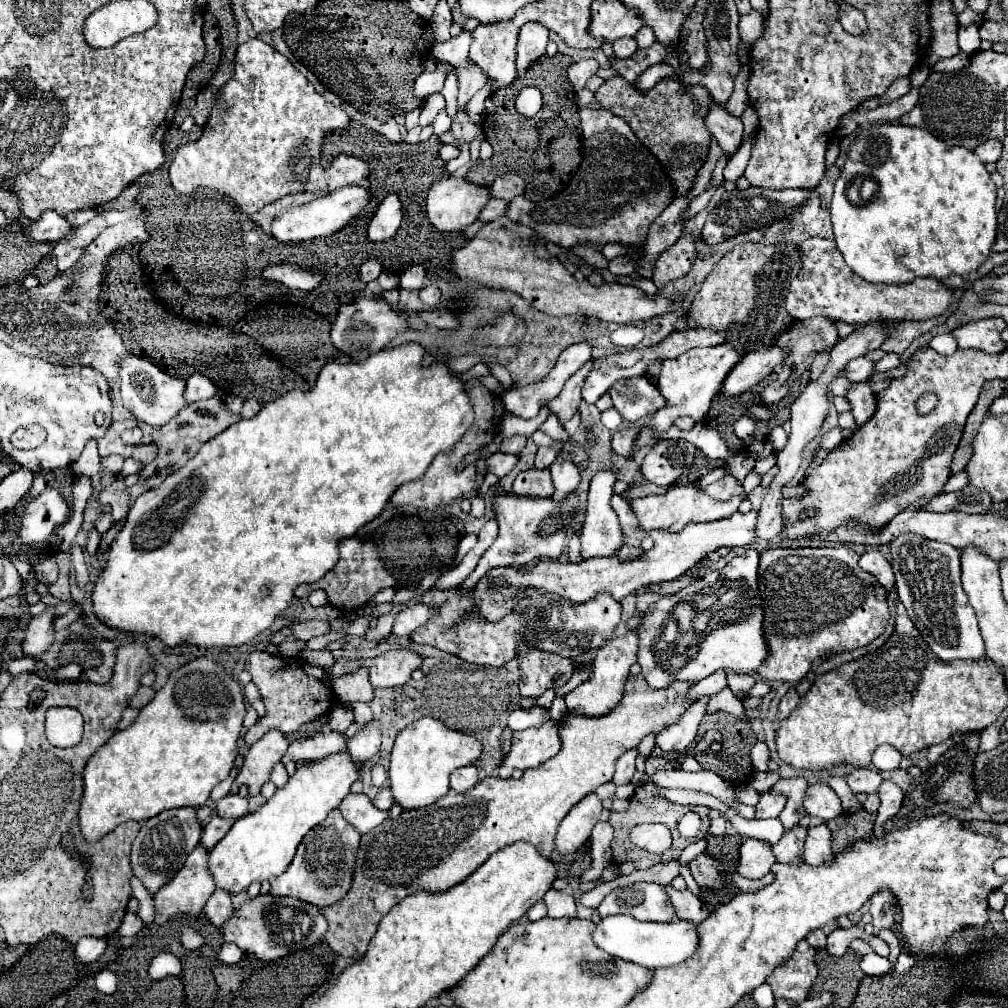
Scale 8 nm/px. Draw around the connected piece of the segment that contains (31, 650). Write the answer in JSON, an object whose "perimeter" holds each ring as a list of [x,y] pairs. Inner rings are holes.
{"perimeter":[[[46,608],[44,614],[34,616],[26,628],[26,638],[22,644],[22,652],[28,658],[36,658],[42,652],[46,652],[46,648],[52,644],[54,640],[54,608]]]}

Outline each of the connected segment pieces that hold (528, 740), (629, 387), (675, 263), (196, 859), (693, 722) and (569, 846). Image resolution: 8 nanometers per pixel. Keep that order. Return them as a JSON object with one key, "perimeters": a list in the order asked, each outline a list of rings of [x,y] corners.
{"perimeters":[[[[544,720],[544,724],[538,728],[514,732],[512,748],[500,766],[500,778],[508,778],[512,770],[536,768],[542,762],[550,760],[560,748],[562,740],[558,736],[556,720]]],[[[646,376],[618,380],[610,388],[610,396],[614,408],[622,414],[624,420],[630,422],[636,422],[644,416],[652,416],[654,412],[658,412],[658,408],[666,406],[664,396]]],[[[686,234],[656,260],[652,280],[656,282],[658,290],[662,290],[670,280],[678,280],[680,276],[688,274],[694,260],[696,260],[696,242],[692,236]]],[[[198,846],[174,880],[154,894],[154,904],[164,916],[172,916],[176,912],[198,916],[214,890],[214,878],[208,868],[208,850]]],[[[710,696],[698,698],[694,704],[690,704],[690,708],[680,716],[676,724],[660,730],[656,736],[656,746],[660,746],[660,750],[664,752],[684,752],[696,738],[698,724],[706,714],[708,698]]],[[[594,792],[586,794],[568,812],[568,816],[562,820],[558,828],[558,834],[556,834],[558,854],[566,856],[566,854],[576,852],[582,846],[582,842],[590,836],[594,824],[600,820],[600,812],[602,812],[600,798]]]]}

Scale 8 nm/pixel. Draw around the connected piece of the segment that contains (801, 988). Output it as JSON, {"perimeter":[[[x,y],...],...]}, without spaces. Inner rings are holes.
{"perimeter":[[[802,940],[796,946],[794,956],[768,976],[766,982],[772,986],[772,992],[776,998],[786,998],[794,1002],[806,1000],[816,980],[814,952],[816,950],[806,940]]]}

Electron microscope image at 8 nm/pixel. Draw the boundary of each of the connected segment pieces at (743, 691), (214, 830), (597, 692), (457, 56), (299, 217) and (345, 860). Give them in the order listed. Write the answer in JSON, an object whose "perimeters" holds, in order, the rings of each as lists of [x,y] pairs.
{"perimeters":[[[[730,674],[730,676],[728,676],[728,686],[730,686],[732,694],[734,694],[740,702],[746,700],[746,696],[748,696],[750,688],[754,686],[754,682],[756,682],[756,678],[754,678],[754,676],[748,676],[748,674]]],[[[214,816],[214,818],[206,824],[206,828],[202,830],[202,840],[200,840],[200,844],[206,846],[208,850],[212,850],[212,848],[228,834],[228,830],[232,828],[232,824],[234,824],[232,818]]],[[[638,626],[636,630],[628,630],[628,632],[622,634],[620,638],[608,640],[608,642],[598,650],[596,660],[594,660],[594,676],[592,676],[586,684],[580,684],[578,688],[574,688],[572,692],[568,692],[568,694],[564,696],[564,700],[566,700],[566,710],[568,710],[568,712],[580,714],[580,716],[590,716],[590,718],[594,716],[594,718],[598,718],[598,716],[606,716],[608,712],[612,712],[612,710],[616,708],[616,704],[620,704],[620,700],[622,700],[622,696],[624,696],[626,678],[630,676],[630,666],[636,662],[636,652],[638,652],[638,630],[640,630],[640,626]]],[[[462,30],[460,36],[450,38],[444,44],[434,44],[434,58],[442,58],[446,62],[450,62],[452,66],[468,66],[470,56],[468,56],[468,48],[470,48],[472,36],[468,30]]],[[[346,186],[324,194],[316,200],[310,200],[302,206],[292,206],[282,210],[270,228],[270,234],[280,240],[280,242],[302,242],[302,240],[312,240],[312,238],[324,238],[330,236],[338,230],[342,230],[354,216],[358,216],[360,210],[374,210],[376,204],[372,200],[372,194],[368,188],[360,186]]],[[[340,810],[330,812],[330,816],[322,824],[318,824],[318,828],[312,828],[306,834],[306,840],[302,840],[302,844],[298,846],[294,864],[290,864],[290,868],[284,874],[270,880],[272,884],[270,894],[292,896],[316,904],[320,908],[338,902],[350,890],[358,842],[360,842],[358,830],[344,820]]]]}

